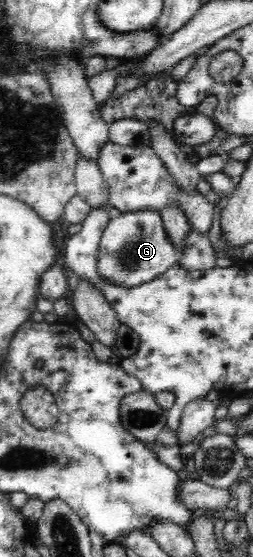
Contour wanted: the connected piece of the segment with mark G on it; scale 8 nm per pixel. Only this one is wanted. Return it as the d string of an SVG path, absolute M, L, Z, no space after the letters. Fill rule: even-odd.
M142 210L119 213L107 223L98 248L97 268L100 278L126 287L146 284L175 265L176 250L166 238L166 230L158 212Z

